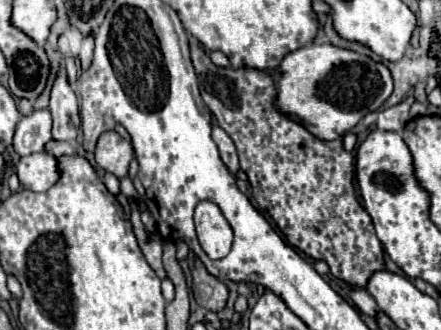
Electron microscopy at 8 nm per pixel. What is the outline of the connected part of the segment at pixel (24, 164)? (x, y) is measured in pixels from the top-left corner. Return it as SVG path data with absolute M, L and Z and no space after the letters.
M46 151L20 157L16 173L20 183L30 191L48 191L62 175L58 159Z

